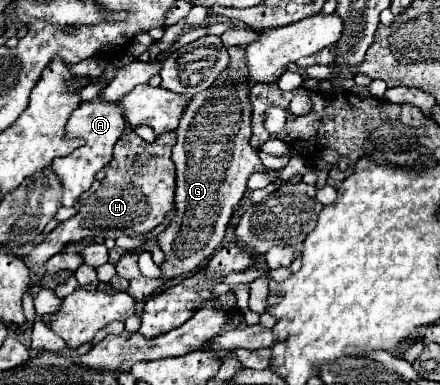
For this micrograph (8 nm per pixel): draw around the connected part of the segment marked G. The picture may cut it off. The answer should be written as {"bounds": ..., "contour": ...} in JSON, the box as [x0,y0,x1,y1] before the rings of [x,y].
{"bounds":[157,47,277,277],"contour":[[[229,47],[229,57],[231,63],[225,69],[225,73],[221,73],[221,77],[217,77],[217,81],[209,89],[197,93],[191,99],[177,127],[177,143],[173,147],[173,163],[177,169],[177,187],[175,187],[177,215],[171,219],[169,227],[157,235],[159,247],[165,253],[165,261],[161,265],[163,277],[179,277],[183,273],[189,273],[197,269],[201,263],[209,261],[209,257],[213,257],[231,223],[235,205],[245,195],[247,179],[253,173],[265,173],[277,177],[277,171],[263,167],[257,149],[249,145],[249,137],[251,137],[249,85],[241,85],[241,77],[245,77],[245,53],[241,53],[241,47]]]}

